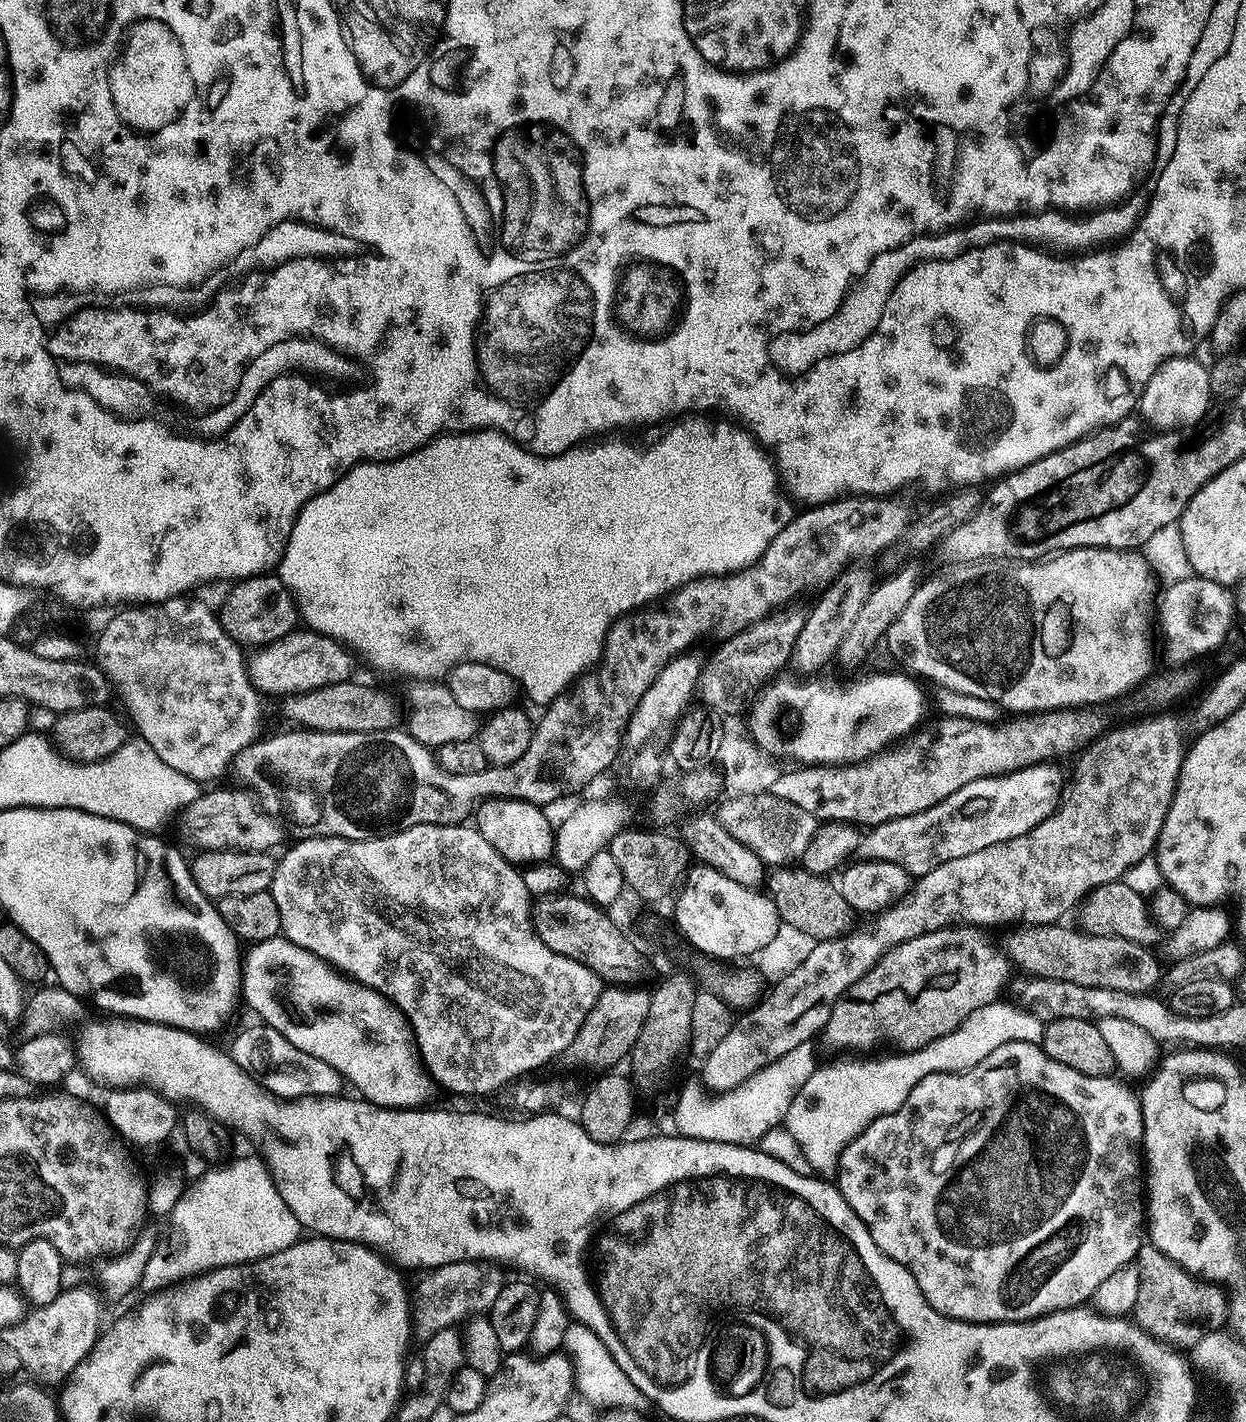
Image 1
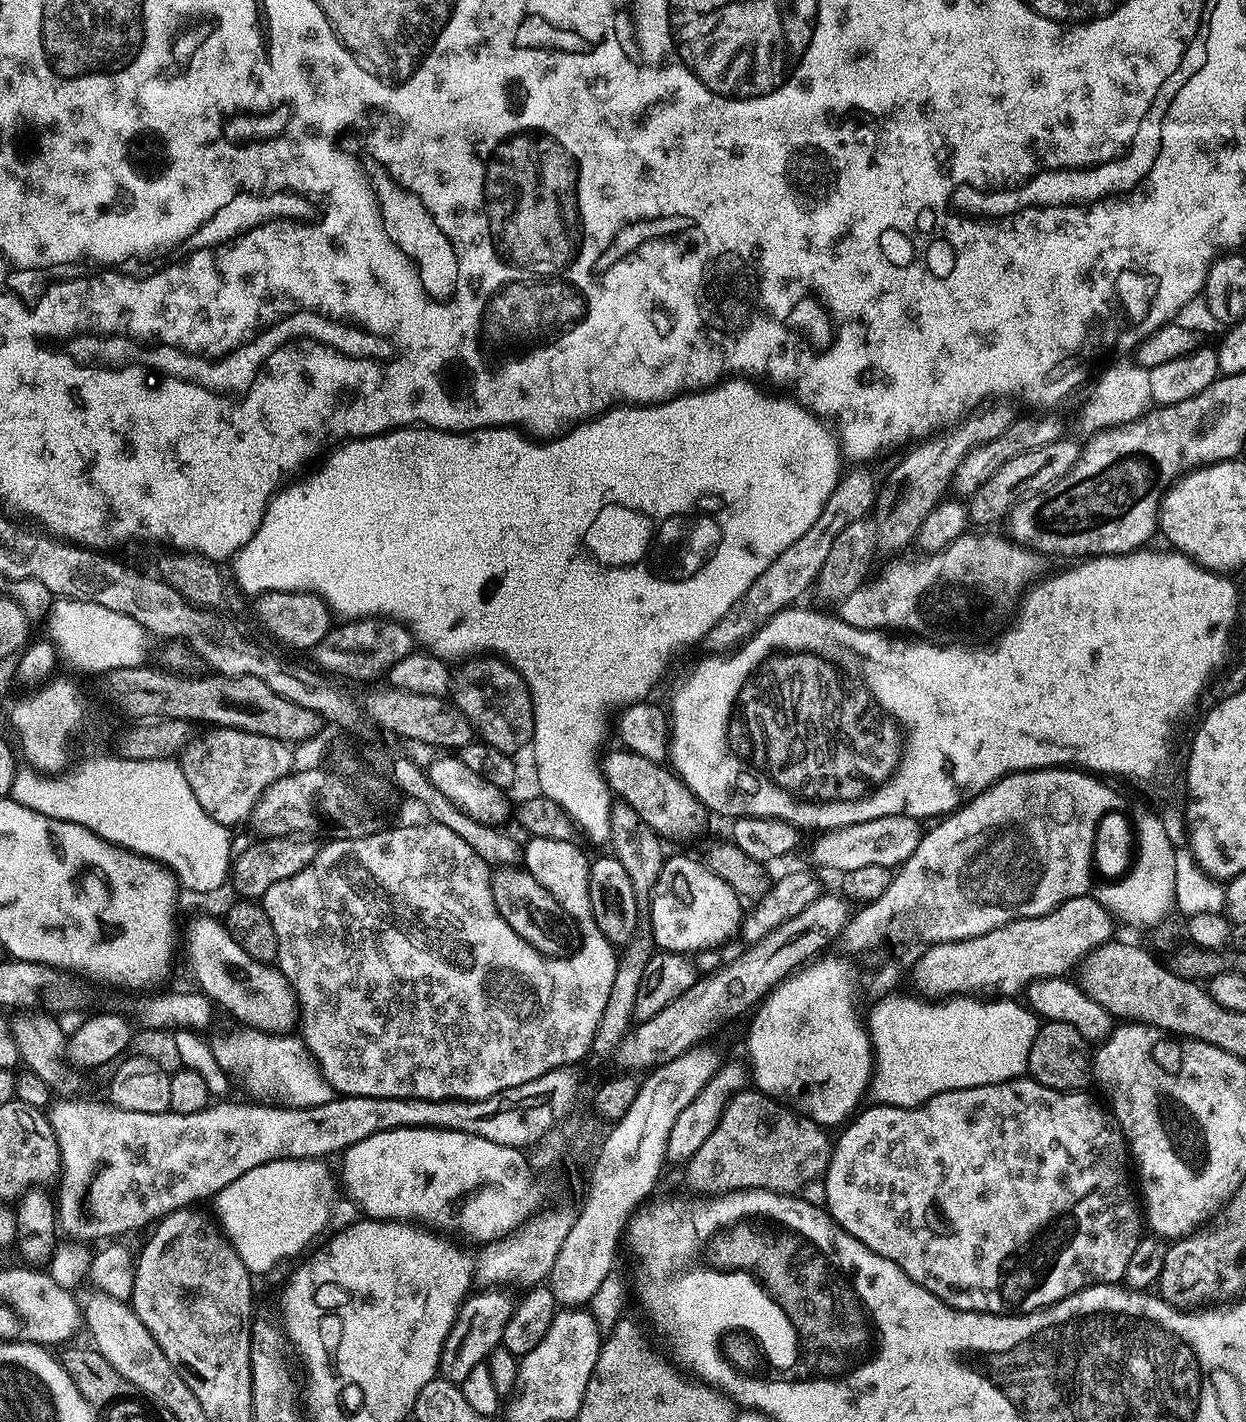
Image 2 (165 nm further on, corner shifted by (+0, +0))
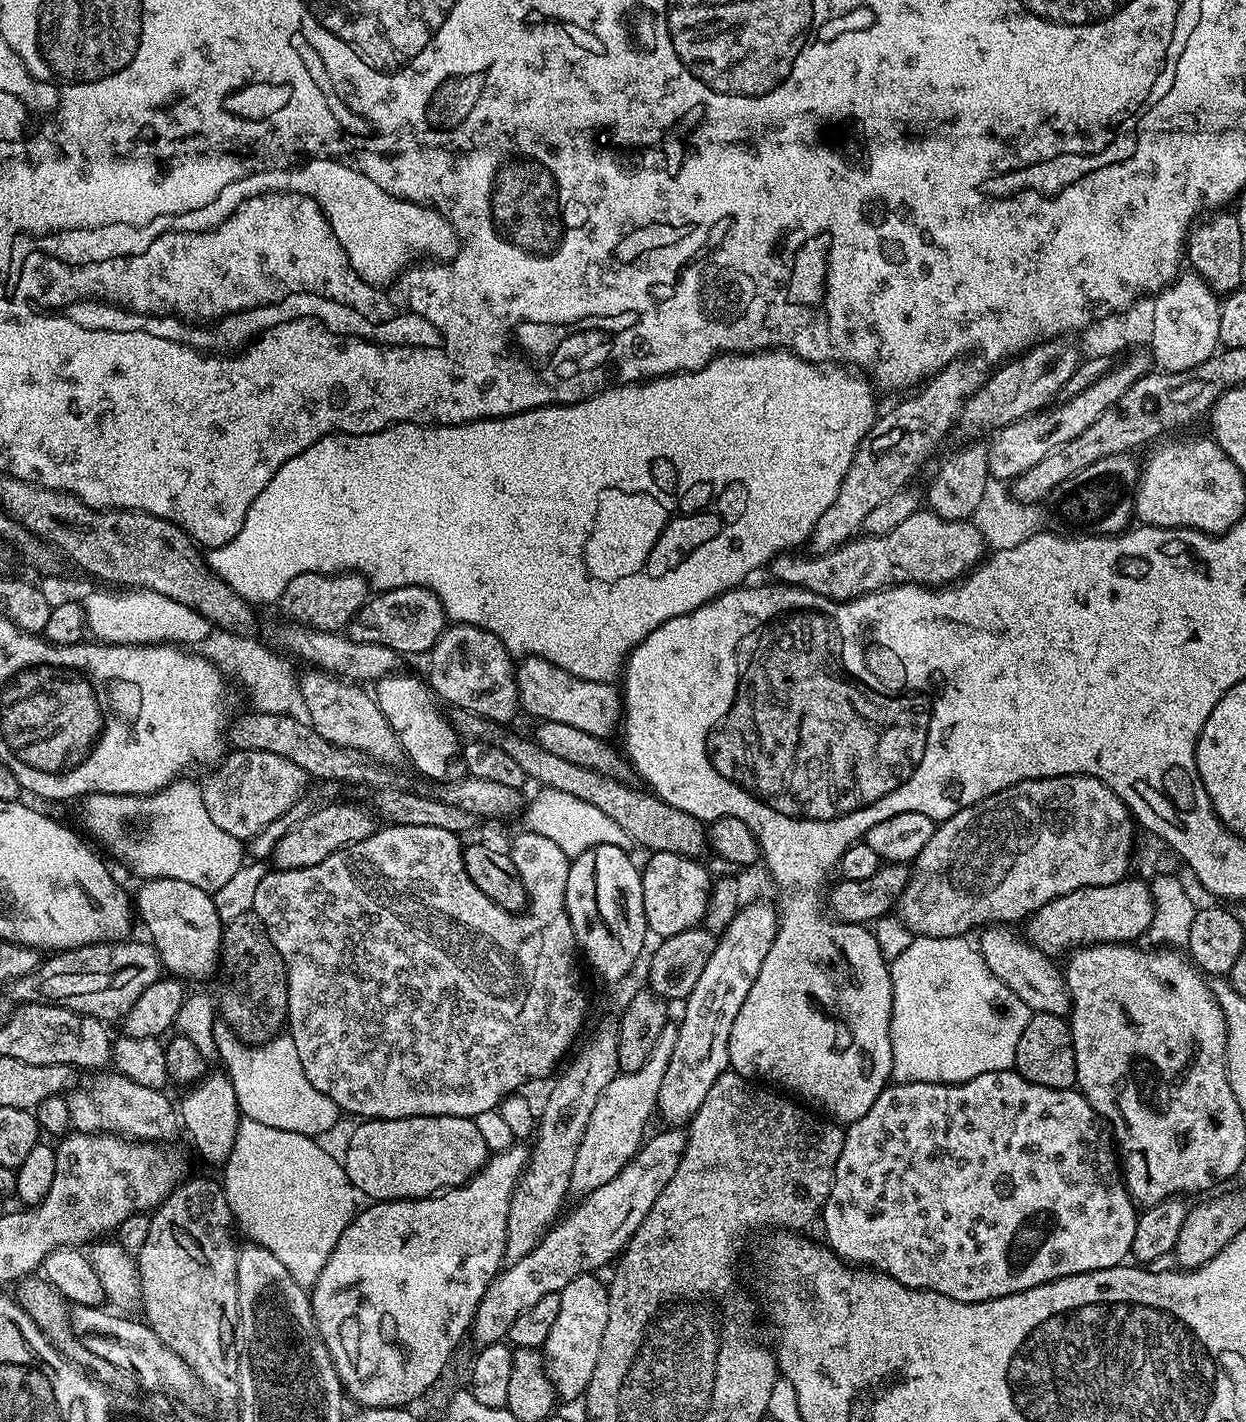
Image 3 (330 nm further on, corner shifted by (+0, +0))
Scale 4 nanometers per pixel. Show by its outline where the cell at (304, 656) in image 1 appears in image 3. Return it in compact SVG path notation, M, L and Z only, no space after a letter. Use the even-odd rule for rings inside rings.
M409 584L401 588L380 590L375 595L365 601L358 614L354 614L354 618L348 623L346 635L354 642L390 646L390 650L401 654L431 652L446 627L444 607L440 599L428 588Z

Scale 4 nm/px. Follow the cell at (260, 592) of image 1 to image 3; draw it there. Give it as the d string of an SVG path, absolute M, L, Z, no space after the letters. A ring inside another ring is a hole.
M307 572L298 574L280 595L278 607L288 615L289 621L318 628L323 632L347 629L348 623L358 614L370 594L370 585L360 573Z

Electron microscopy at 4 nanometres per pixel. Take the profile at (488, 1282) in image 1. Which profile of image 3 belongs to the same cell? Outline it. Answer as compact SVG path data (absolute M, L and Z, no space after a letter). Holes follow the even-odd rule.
M675 1023L665 1025L644 1065L633 1072L621 1072L614 1082L610 1082L610 1086L606 1086L606 1090L602 1090L594 1111L590 1113L590 1122L586 1122L578 1154L574 1154L574 1170L570 1174L570 1189L573 1193L587 1194L598 1190L598 1186L606 1186L606 1182L613 1180L640 1151L646 1139L644 1127L656 1112L658 1090L662 1087L666 1066L670 1066L670 1054L674 1054L677 1031Z

